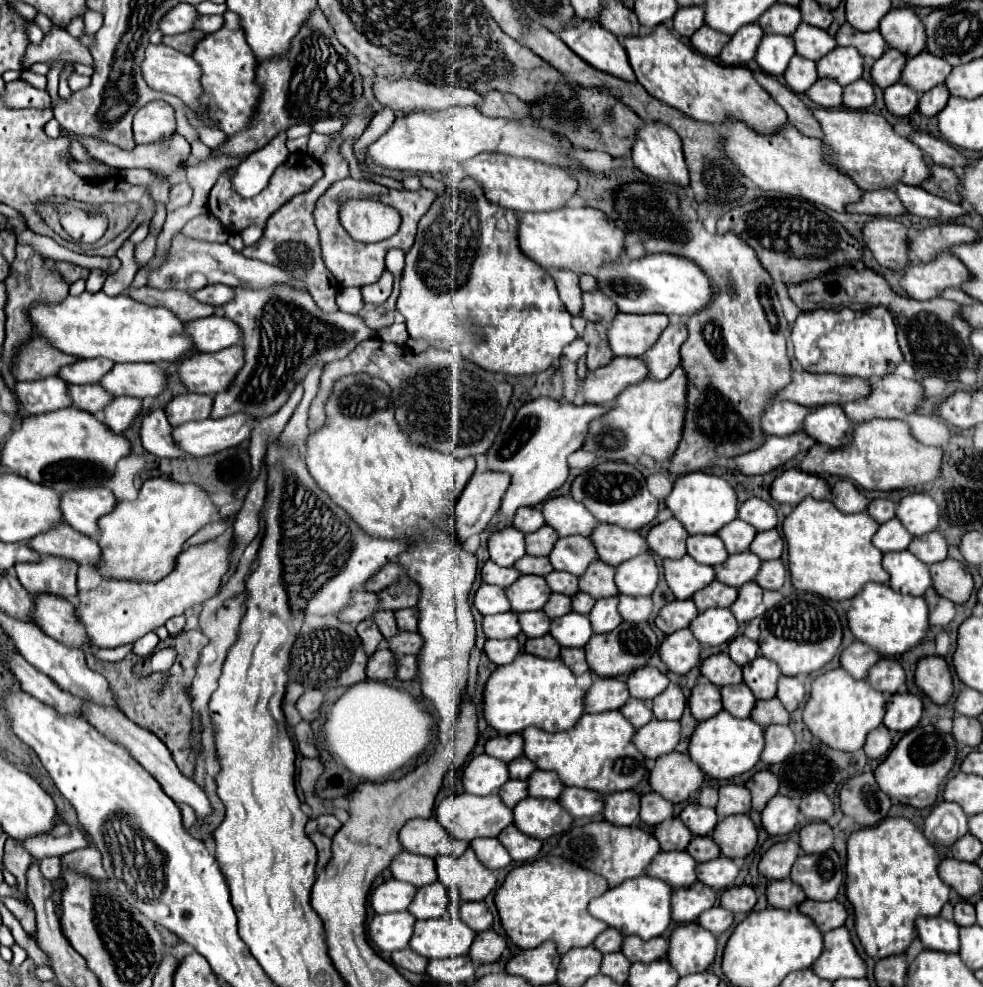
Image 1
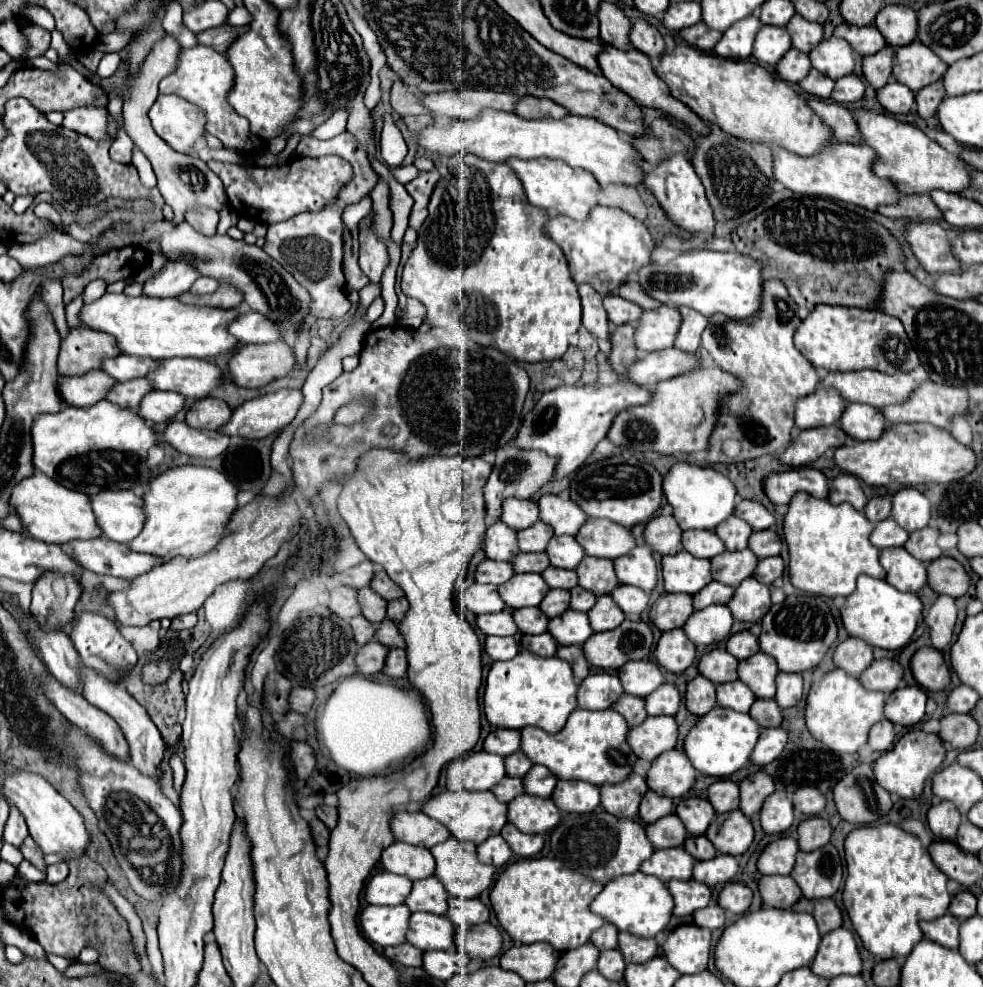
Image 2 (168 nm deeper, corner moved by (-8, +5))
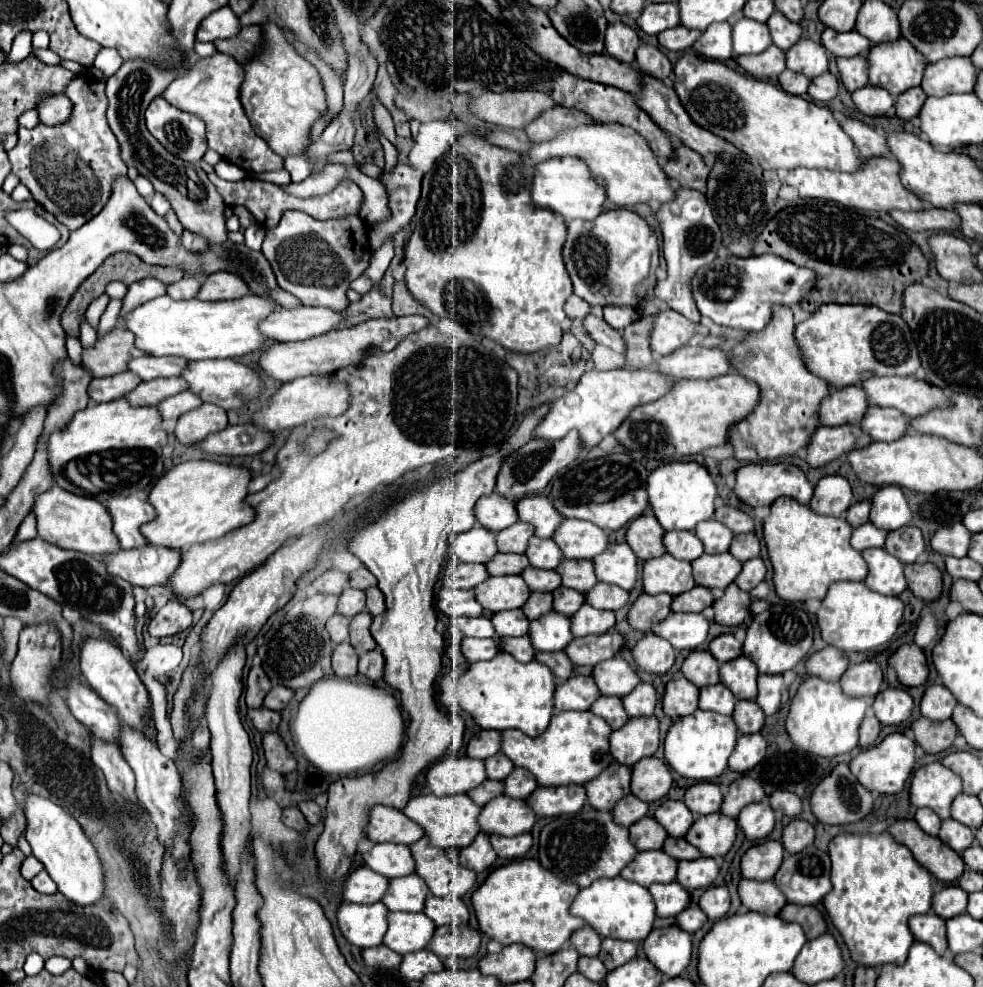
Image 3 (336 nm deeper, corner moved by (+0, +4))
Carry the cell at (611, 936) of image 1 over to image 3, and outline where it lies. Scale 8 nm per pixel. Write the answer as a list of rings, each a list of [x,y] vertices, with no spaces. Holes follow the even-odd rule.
[[[584,926],[578,932],[572,934],[570,944],[582,954],[582,956],[598,956],[600,946],[602,946],[602,938],[598,936],[596,930],[592,930],[592,926]]]

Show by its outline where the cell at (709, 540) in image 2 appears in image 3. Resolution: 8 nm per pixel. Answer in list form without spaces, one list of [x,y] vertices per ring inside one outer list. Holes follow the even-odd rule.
[[[666,532],[664,534],[666,550],[680,560],[696,560],[704,554],[704,544],[694,532]]]

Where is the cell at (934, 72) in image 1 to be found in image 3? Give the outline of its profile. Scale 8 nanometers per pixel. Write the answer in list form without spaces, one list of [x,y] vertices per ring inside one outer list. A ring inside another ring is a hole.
[[[900,38],[896,42],[890,42],[890,44],[874,44],[868,52],[870,84],[888,90],[894,98],[900,96],[902,92],[906,92],[912,86],[920,86],[926,66],[928,66],[926,58],[904,38]]]

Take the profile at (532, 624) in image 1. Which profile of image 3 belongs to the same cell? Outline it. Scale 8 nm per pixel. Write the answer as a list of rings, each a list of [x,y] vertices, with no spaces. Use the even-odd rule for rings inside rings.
[[[522,610],[496,612],[492,616],[492,624],[500,638],[502,636],[524,636],[524,634],[528,634],[528,626],[530,626],[530,622]]]

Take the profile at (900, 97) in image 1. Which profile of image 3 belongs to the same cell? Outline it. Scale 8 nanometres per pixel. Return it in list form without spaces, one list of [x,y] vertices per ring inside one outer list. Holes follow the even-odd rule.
[[[864,86],[852,92],[852,100],[866,116],[884,116],[890,108],[894,108],[894,98],[878,86]]]

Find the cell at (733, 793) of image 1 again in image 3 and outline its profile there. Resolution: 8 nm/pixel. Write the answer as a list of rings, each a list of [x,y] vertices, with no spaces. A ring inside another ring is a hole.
[[[698,782],[690,786],[684,796],[684,804],[688,804],[694,816],[720,812],[722,802],[724,802],[724,796],[720,792],[720,786],[714,782]]]

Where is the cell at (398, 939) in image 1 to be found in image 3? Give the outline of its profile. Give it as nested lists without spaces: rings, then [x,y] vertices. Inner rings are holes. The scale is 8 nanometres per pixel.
[[[342,904],[338,908],[338,926],[344,938],[358,948],[380,946],[388,930],[388,908],[380,904]]]

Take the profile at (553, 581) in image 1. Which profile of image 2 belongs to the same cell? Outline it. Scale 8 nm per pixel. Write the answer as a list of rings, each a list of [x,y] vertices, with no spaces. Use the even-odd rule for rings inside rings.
[[[548,567],[542,573],[544,581],[548,587],[558,587],[558,589],[572,589],[578,585],[578,577],[576,571],[568,571],[568,569],[558,569],[558,567]]]

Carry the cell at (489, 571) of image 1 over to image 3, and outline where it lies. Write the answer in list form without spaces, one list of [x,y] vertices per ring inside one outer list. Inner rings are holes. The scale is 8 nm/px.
[[[446,564],[442,572],[442,582],[446,588],[476,588],[478,584],[486,582],[490,578],[488,568],[484,564]]]

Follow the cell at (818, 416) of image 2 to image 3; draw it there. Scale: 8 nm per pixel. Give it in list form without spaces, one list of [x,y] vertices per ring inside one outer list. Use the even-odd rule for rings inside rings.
[[[860,386],[836,388],[820,402],[818,420],[824,426],[858,424],[860,416],[864,416],[866,410],[868,402],[864,400],[864,392],[860,392]]]

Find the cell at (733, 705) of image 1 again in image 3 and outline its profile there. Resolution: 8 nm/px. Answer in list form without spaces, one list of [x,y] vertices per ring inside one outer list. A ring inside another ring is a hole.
[[[720,682],[708,688],[700,690],[700,708],[702,710],[712,710],[718,714],[732,714],[738,698]]]

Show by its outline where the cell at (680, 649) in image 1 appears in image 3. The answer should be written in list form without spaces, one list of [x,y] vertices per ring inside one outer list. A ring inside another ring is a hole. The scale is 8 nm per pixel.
[[[648,632],[642,640],[638,640],[638,644],[632,648],[632,654],[642,670],[658,676],[666,674],[676,660],[672,644],[668,644],[668,640],[662,640],[654,632]]]

